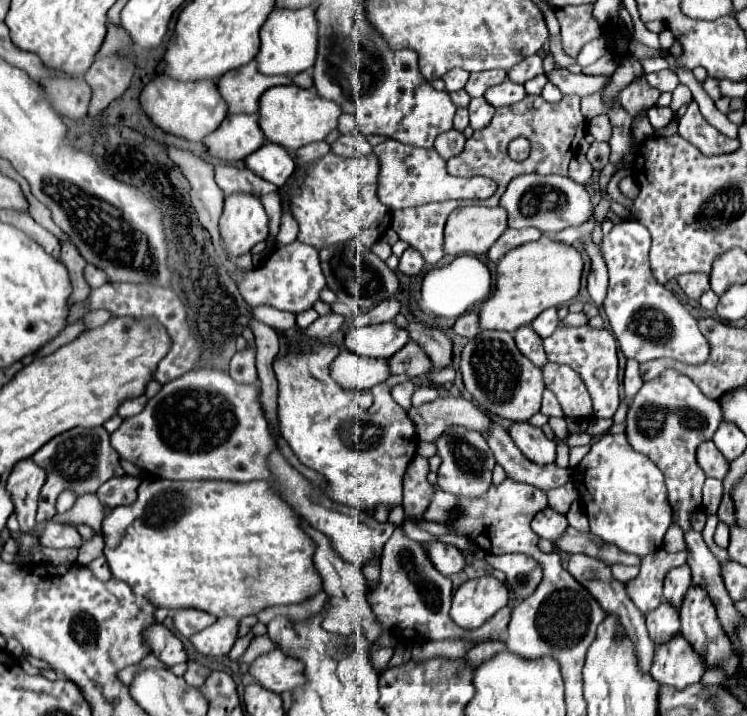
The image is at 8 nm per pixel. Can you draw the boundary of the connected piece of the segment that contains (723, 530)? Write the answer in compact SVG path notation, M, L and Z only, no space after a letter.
M719 522L719 524L717 524L717 530L715 530L715 542L717 542L717 546L727 548L727 542L729 542L729 526L727 526L725 522Z

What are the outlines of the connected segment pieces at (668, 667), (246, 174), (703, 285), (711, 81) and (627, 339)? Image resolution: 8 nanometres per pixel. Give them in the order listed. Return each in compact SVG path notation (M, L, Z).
M677 634L671 642L655 648L655 660L651 666L651 676L661 686L673 686L677 690L695 684L705 674L707 666L703 658L689 646L689 642Z
M217 164L215 166L215 182L219 184L219 188L225 192L225 194L233 194L233 192L255 192L255 194L269 194L269 192L275 192L277 188L255 176L251 170L247 168L235 168L235 166L223 166L223 164Z
M701 272L681 274L681 276L677 276L677 282L679 282L681 290L693 300L699 300L701 294L705 294L709 290L709 276L701 274Z
M707 77L702 82L704 90L714 101L718 100L721 97L718 84L719 84L719 80L711 77Z
M623 222L613 226L609 236L603 238L601 254L609 268L609 292L603 304L611 330L619 342L625 358L647 362L655 358L673 358L685 364L707 362L709 342L703 338L697 326L697 318L691 316L685 306L675 298L671 290L655 280L649 266L651 234L637 222Z

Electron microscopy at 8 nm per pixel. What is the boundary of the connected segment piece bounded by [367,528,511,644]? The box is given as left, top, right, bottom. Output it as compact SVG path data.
M401 528L393 532L381 554L381 576L377 584L367 582L367 602L377 616L377 622L391 630L403 640L453 640L463 638L473 644L483 644L491 640L503 640L507 632L507 622L511 618L511 608L505 606L493 614L479 630L463 630L451 622L451 588L439 590L439 582L451 582L439 574L425 556L421 542L409 540Z

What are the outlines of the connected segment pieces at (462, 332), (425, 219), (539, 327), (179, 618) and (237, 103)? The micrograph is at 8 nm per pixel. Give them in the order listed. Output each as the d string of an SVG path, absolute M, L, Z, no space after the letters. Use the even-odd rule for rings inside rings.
M467 312L463 316L457 318L455 326L453 326L455 334L459 336L467 336L467 338L473 338L481 328L479 328L479 314L477 312Z
M439 202L439 204L423 204L407 210L393 212L391 228L399 234L399 240L407 242L411 248L419 250L427 264L437 264L443 252L443 228L447 216L455 206L463 202Z
M547 308L543 314L539 314L539 318L535 318L535 322L531 322L531 328L533 328L541 338L551 336L557 326L559 326L557 308Z
M177 610L173 616L173 626L183 638L189 638L195 632L201 632L207 626L211 626L215 620L217 620L215 616L199 610Z
M251 60L249 64L223 74L217 86L229 106L229 114L239 114L239 112L255 114L259 112L259 98L265 90L291 82L293 82L291 76L261 74L257 68L257 60Z

